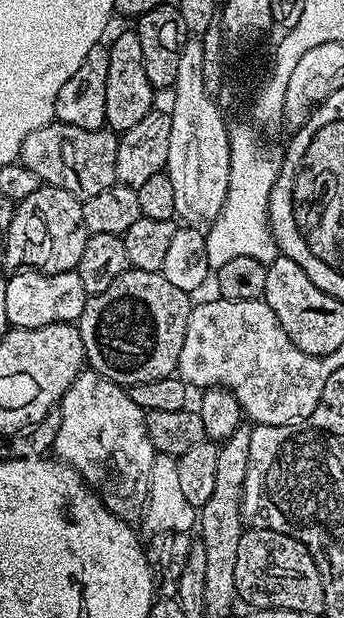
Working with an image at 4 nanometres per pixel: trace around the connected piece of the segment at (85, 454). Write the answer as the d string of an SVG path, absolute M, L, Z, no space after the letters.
M83 370L62 395L60 430L52 452L63 464L72 466L102 501L122 520L134 522L143 515L150 499L152 462L156 455L148 438L146 412L132 402L123 385L104 378L99 372Z

